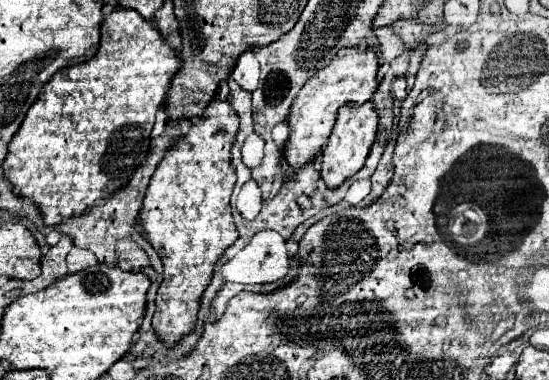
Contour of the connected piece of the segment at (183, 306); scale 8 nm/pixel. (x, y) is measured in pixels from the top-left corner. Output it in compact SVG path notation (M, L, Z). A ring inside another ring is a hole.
M216 93L204 109L204 115L192 119L190 131L180 135L166 151L144 197L138 229L146 233L164 265L164 279L158 287L152 325L168 345L194 329L198 303L212 279L214 265L224 249L238 239L230 209L230 195L236 183L230 147L234 145L238 125L240 119L230 99L222 99Z

